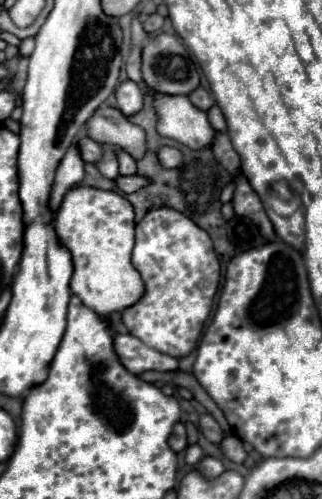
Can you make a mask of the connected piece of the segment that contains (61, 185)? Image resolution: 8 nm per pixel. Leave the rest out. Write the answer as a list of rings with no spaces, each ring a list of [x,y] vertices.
[[[73,144],[67,154],[63,156],[63,160],[59,162],[57,166],[57,172],[55,172],[55,182],[53,182],[53,188],[51,188],[51,196],[49,196],[49,208],[51,208],[51,214],[55,216],[57,214],[57,208],[63,200],[63,196],[67,194],[69,188],[73,188],[75,184],[79,184],[85,176],[85,170],[83,170],[83,160],[79,158],[79,150],[77,150],[77,144]]]

